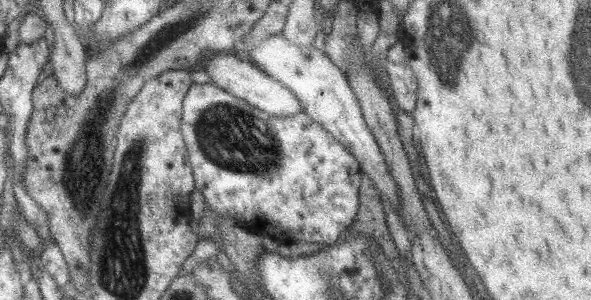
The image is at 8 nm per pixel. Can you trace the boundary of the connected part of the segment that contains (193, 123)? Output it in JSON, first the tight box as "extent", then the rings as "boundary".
{"extent":[182,83,362,244],"boundary":[[[214,83],[194,84],[186,94],[183,105],[182,135],[185,136],[185,143],[189,148],[190,165],[192,165],[197,190],[205,197],[205,211],[201,220],[192,221],[191,227],[201,240],[215,237],[219,233],[219,215],[233,217],[245,223],[280,223],[276,229],[280,229],[290,241],[306,241],[306,243],[333,244],[338,235],[350,225],[357,216],[359,201],[359,183],[362,173],[359,170],[358,161],[346,150],[328,131],[325,131],[319,123],[310,119],[303,111],[294,117],[274,117],[264,111],[260,111],[252,104],[237,95],[222,89]]]}

